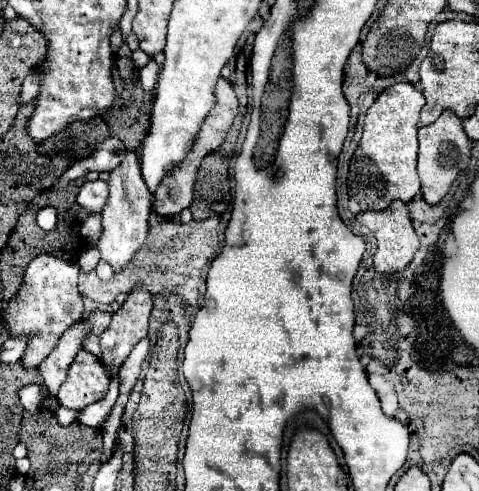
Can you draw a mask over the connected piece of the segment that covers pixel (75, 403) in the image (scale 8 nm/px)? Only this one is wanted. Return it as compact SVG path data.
M82 347L72 361L68 379L62 383L56 399L60 405L79 412L100 401L108 391L108 383L108 373L100 365L98 357Z

